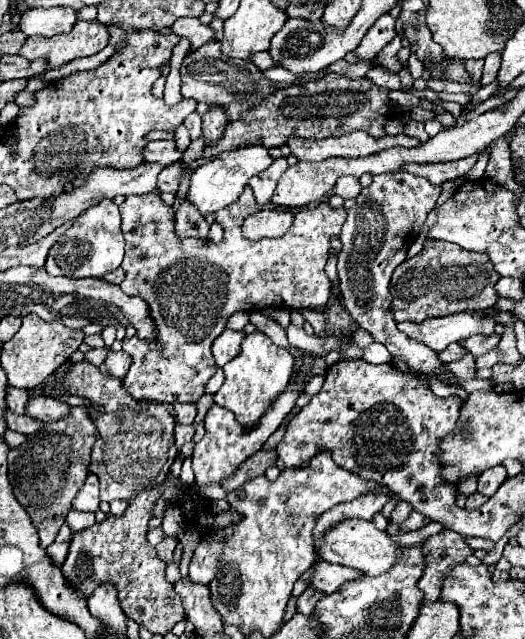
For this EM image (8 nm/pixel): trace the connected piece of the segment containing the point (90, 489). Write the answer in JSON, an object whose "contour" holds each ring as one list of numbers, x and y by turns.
{"contour":[[89,475,83,489,77,493,73,501,75,511,91,511,95,513,99,509,99,479,95,475]]}

